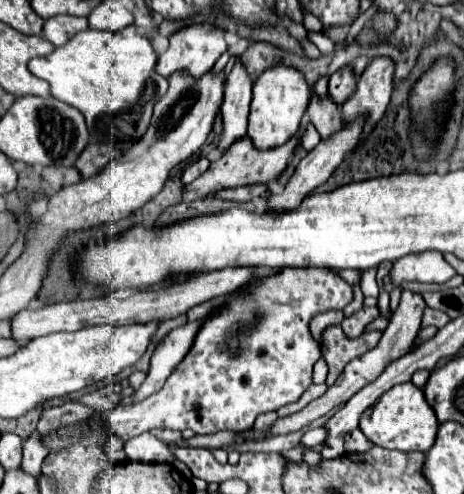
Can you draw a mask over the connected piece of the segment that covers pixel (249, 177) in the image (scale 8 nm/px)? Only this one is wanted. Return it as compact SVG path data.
M243 137L239 139L237 143L233 143L223 155L219 161L213 161L209 165L209 169L199 177L195 179L191 185L185 187L185 191L199 191L203 197L209 197L209 195L215 195L215 191L221 191L221 189L227 189L227 187L239 187L239 185L253 185L253 183L269 183L273 179L277 179L293 151L295 151L295 143L297 143L297 137L293 137L287 145L281 145L281 147L275 147L271 151L257 151L253 145L251 145L251 139L249 137Z

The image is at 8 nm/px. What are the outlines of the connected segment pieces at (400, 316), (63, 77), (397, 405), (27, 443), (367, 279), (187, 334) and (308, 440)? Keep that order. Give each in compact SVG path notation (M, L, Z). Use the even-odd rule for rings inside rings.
M403 291L401 295L401 303L397 307L397 311L393 313L387 329L383 331L383 337L379 341L379 345L371 351L367 351L365 355L357 357L357 359L351 359L351 363L347 363L347 367L343 369L343 373L339 375L339 379L327 389L327 393L315 401L311 401L305 409L301 409L299 413L295 415L289 415L289 417L283 417L283 419L277 419L275 425L271 427L271 435L281 435L281 433L291 433L291 431L299 431L301 427L309 425L311 421L323 417L325 413L329 413L331 409L335 407L341 407L343 403L347 403L361 387L365 387L367 383L371 383L371 379L377 379L391 361L407 355L417 339L417 333L421 329L421 317L423 317L423 309L425 309L425 301L419 293L413 293L413 291Z
M129 25L119 31L79 31L63 47L57 47L47 57L35 57L29 61L29 71L45 79L51 85L51 95L67 105L79 109L87 121L87 129L99 143L113 143L121 149L127 149L147 131L153 107L167 93L167 79L155 73L157 53L147 37L139 35L135 25ZM135 107L135 137L99 137L103 135L105 121L99 123L103 115L117 115L125 109Z
M401 383L399 387L387 391L375 407L363 411L363 419L359 419L359 429L363 435L379 447L397 449L397 451L421 451L425 453L435 443L439 421L431 411L431 405L425 401L425 395L413 383Z
M31 433L25 441L23 441L23 463L21 469L31 473L31 475L41 475L41 463L45 459L45 455L49 453L47 447L43 447L43 443L39 443L39 433Z
M369 269L369 271L363 273L363 277L361 277L361 291L363 291L363 295L371 295L371 297L379 295L377 279L375 279L375 269Z
M205 317L199 321L189 321L183 327L177 327L165 335L165 339L155 347L155 351L151 355L147 379L139 387L139 391L135 393L135 397L133 397L135 401L141 401L141 399L157 393L165 385L169 375L175 371L175 367L189 353L189 349L195 341L195 335L197 335L199 327L203 325L203 321L205 321Z
M309 429L309 431L303 433L301 443L303 443L305 447L315 447L315 445L319 445L319 443L325 439L323 433L325 433L325 429Z

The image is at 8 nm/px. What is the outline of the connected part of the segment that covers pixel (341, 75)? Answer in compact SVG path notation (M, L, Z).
M343 67L329 77L329 97L337 105L343 105L351 97L351 91L355 91L355 87L357 79L351 67Z

